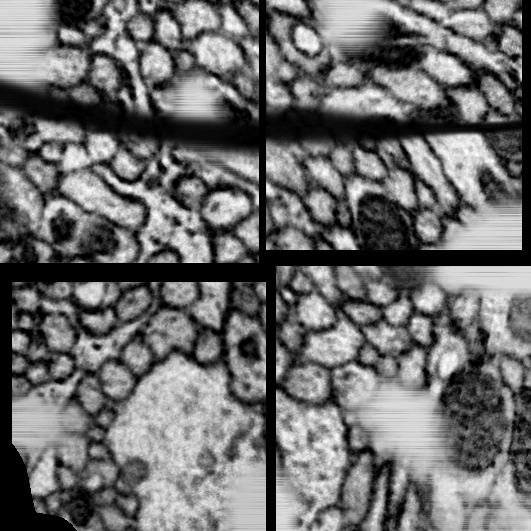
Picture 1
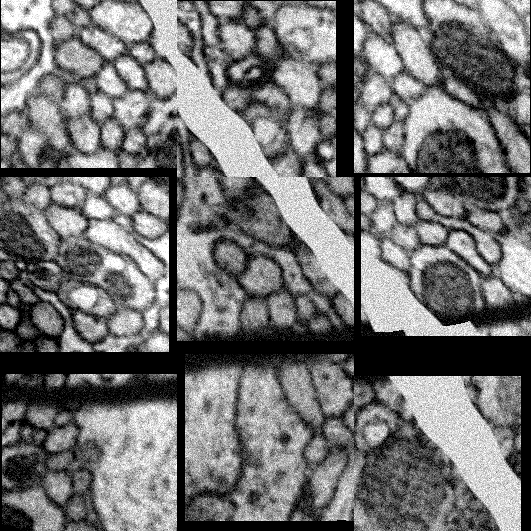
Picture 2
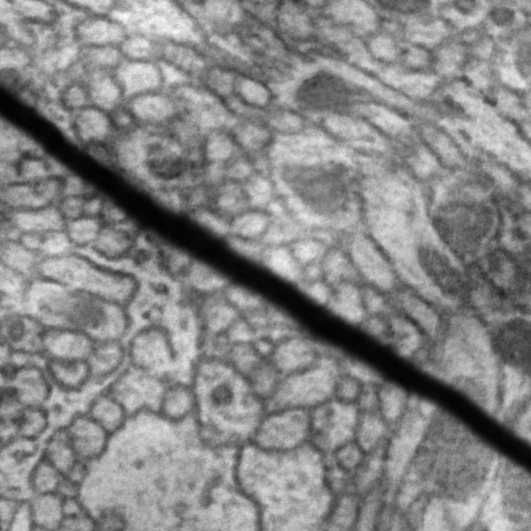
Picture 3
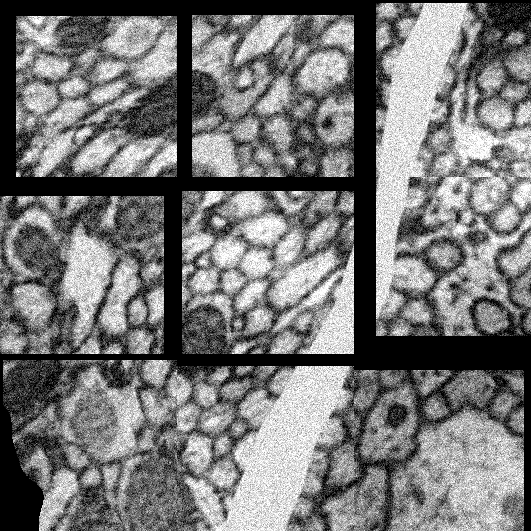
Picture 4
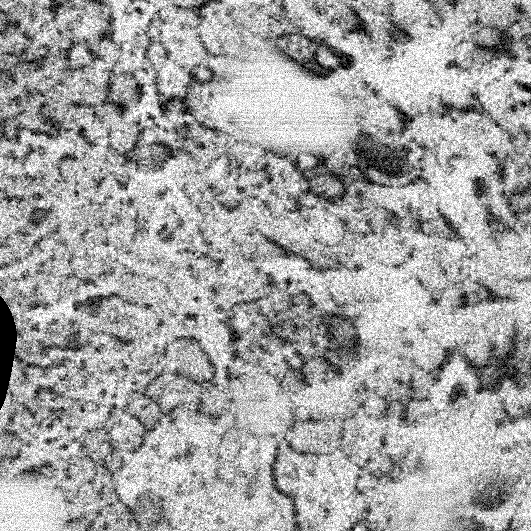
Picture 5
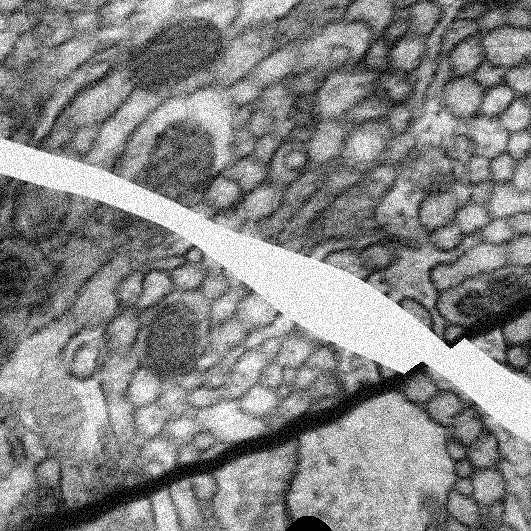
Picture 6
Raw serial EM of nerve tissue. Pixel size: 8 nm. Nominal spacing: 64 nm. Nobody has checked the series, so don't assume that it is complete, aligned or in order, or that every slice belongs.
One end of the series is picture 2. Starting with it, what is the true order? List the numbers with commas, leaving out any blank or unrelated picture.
2, 6, 4, 1, 3, 5

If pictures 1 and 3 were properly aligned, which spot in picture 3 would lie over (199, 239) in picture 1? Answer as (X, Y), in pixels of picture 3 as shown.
(190, 311)

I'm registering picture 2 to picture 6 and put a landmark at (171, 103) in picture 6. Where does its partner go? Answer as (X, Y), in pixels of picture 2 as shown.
(465, 107)

